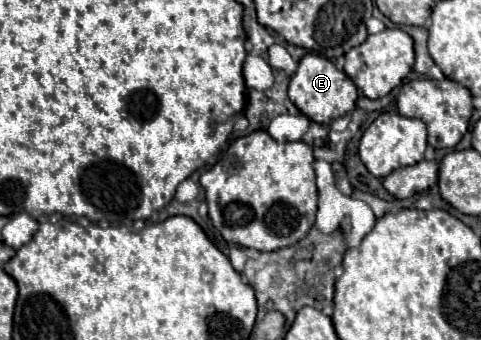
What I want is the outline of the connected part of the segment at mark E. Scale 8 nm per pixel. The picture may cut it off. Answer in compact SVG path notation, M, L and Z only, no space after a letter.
M306 54L298 62L298 70L294 72L288 88L290 100L296 104L296 108L306 114L310 120L330 126L336 118L352 112L356 108L358 90L354 82L346 76L344 70L338 70L330 60L318 56L318 54Z

